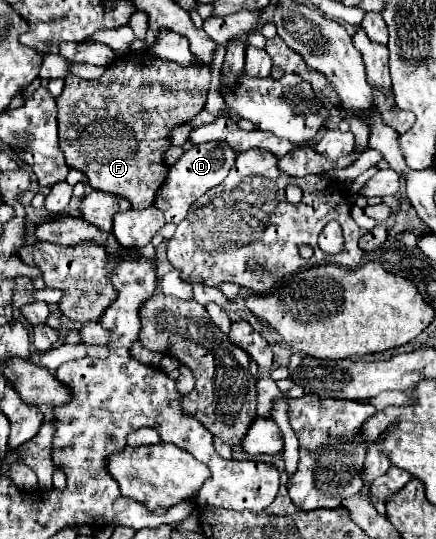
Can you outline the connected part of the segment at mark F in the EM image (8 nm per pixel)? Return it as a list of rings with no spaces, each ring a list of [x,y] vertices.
[[[130,52],[130,56],[116,58],[112,68],[108,68],[100,80],[84,80],[69,75],[62,93],[56,98],[60,150],[64,152],[68,166],[74,166],[86,174],[92,188],[120,194],[128,198],[136,210],[152,206],[156,190],[168,174],[162,158],[170,146],[170,130],[178,124],[186,124],[204,108],[208,88],[210,70],[206,66],[192,66],[186,70],[174,62],[158,60],[148,52]]]

